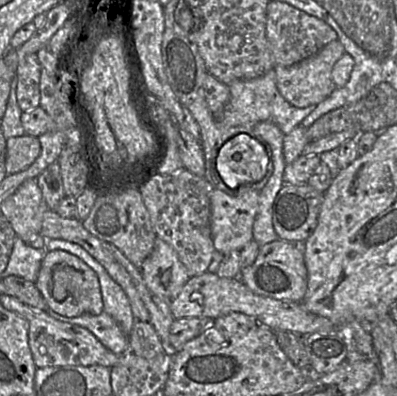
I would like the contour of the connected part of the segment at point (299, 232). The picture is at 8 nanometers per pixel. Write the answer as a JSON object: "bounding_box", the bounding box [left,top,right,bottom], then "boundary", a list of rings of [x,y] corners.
{"bounding_box":[272,183,324,243],"boundary":[[[307,183],[284,184],[272,205],[272,225],[278,240],[303,243],[317,225],[323,199],[324,192]]]}

